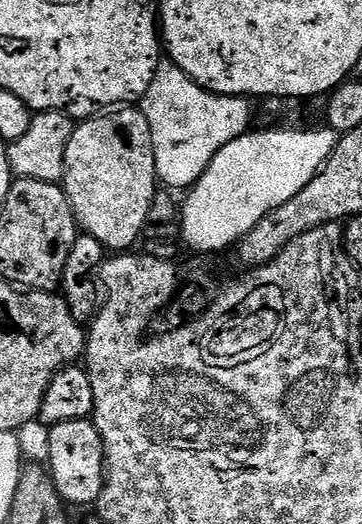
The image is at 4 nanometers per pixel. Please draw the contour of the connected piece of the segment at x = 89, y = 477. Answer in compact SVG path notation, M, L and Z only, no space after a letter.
M91 420L67 421L51 426L48 433L47 468L58 487L58 495L69 506L95 506L104 486L104 443Z

